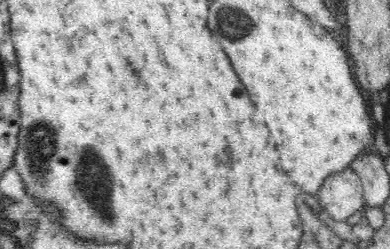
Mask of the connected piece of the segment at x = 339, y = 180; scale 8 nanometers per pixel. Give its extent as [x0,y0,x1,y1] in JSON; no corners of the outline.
[314,168,366,222]

